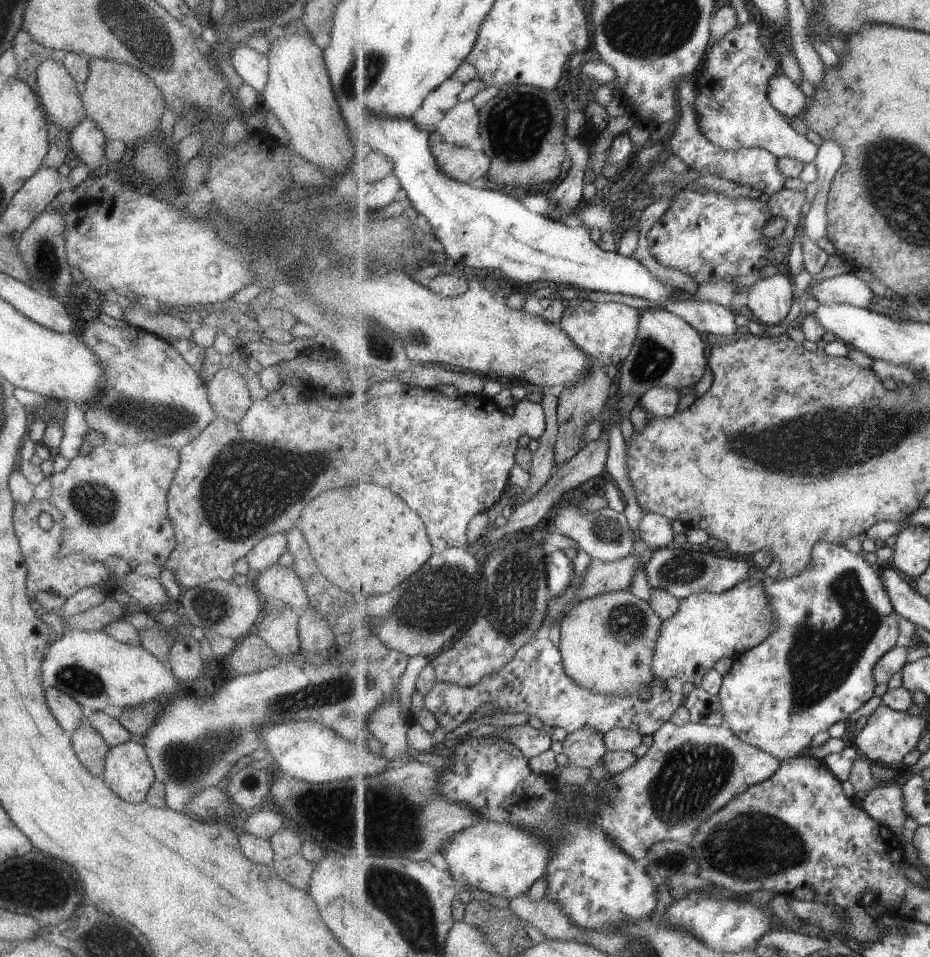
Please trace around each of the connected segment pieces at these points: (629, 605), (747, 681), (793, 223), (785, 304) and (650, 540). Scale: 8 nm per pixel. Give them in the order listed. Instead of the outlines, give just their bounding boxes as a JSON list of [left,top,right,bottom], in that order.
[[559,592,663,698],[720,541,901,760],[767,188,805,244],[743,273,798,326],[638,513,676,549]]

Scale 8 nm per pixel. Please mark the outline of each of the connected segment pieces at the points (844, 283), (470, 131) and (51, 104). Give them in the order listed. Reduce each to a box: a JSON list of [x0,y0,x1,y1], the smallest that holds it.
[[808,272,877,309],[435,101,480,146],[35,58,85,134]]

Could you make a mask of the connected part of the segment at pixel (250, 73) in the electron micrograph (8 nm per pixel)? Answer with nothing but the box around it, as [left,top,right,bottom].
[229,44,269,94]

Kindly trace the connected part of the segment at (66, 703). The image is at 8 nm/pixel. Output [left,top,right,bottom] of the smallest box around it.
[44,688,83,734]

